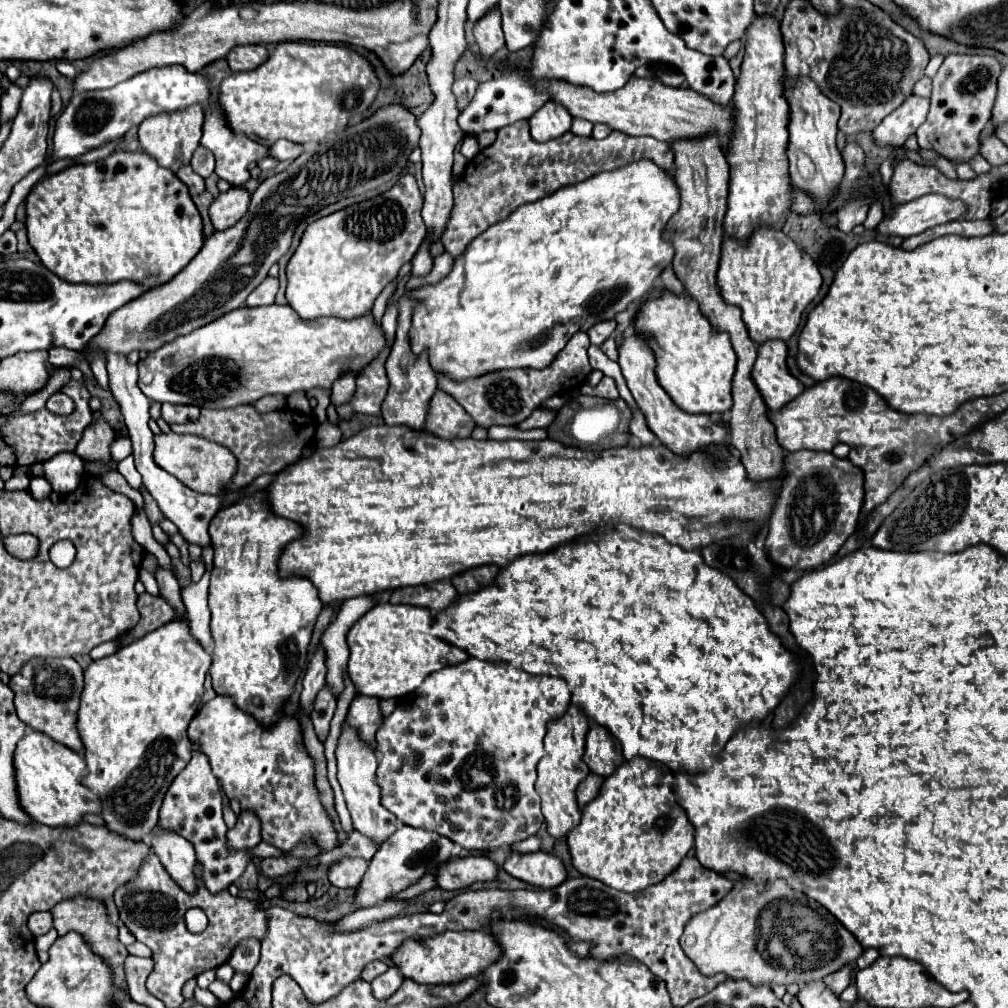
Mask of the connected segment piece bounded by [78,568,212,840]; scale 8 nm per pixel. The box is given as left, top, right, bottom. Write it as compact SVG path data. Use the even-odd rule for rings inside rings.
M158 568L156 580L160 596L174 608L176 618L120 648L114 656L94 660L84 670L84 692L78 710L78 732L86 746L86 764L90 770L82 784L100 794L104 804L102 818L106 820L108 830L132 840L146 840L152 834L158 824L164 794L190 762L192 744L188 738L188 724L200 706L204 678L212 664L210 654L190 634L190 622L186 618L186 606L182 602L182 588L178 580L164 568Z

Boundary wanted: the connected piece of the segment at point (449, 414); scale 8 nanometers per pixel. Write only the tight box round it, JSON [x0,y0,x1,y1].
[424,390,474,438]

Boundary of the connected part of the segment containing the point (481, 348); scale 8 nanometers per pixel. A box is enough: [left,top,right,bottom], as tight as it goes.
[410,160,680,380]

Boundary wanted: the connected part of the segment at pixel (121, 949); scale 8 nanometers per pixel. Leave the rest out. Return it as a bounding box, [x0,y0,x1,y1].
[52,896,128,988]

